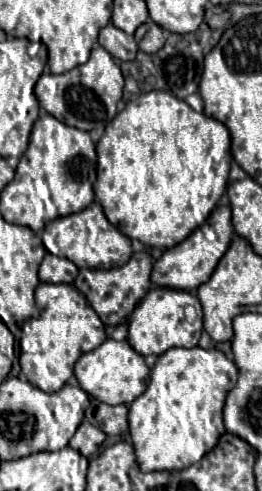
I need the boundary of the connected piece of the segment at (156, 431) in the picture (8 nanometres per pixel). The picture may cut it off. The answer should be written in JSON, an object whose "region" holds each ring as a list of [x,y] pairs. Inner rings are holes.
{"region":[[[193,347],[193,349],[169,349],[165,351],[155,367],[151,369],[151,375],[149,375],[149,385],[145,389],[143,395],[139,395],[131,405],[129,405],[129,435],[131,435],[131,441],[133,441],[133,449],[135,449],[135,457],[137,457],[137,465],[141,471],[149,473],[149,471],[177,471],[177,469],[187,469],[189,465],[195,465],[205,453],[209,453],[215,445],[217,445],[217,439],[225,433],[225,427],[223,427],[223,405],[225,405],[225,397],[227,393],[233,389],[237,381],[237,367],[233,361],[229,361],[221,351],[217,349],[201,349],[201,347]]]}

